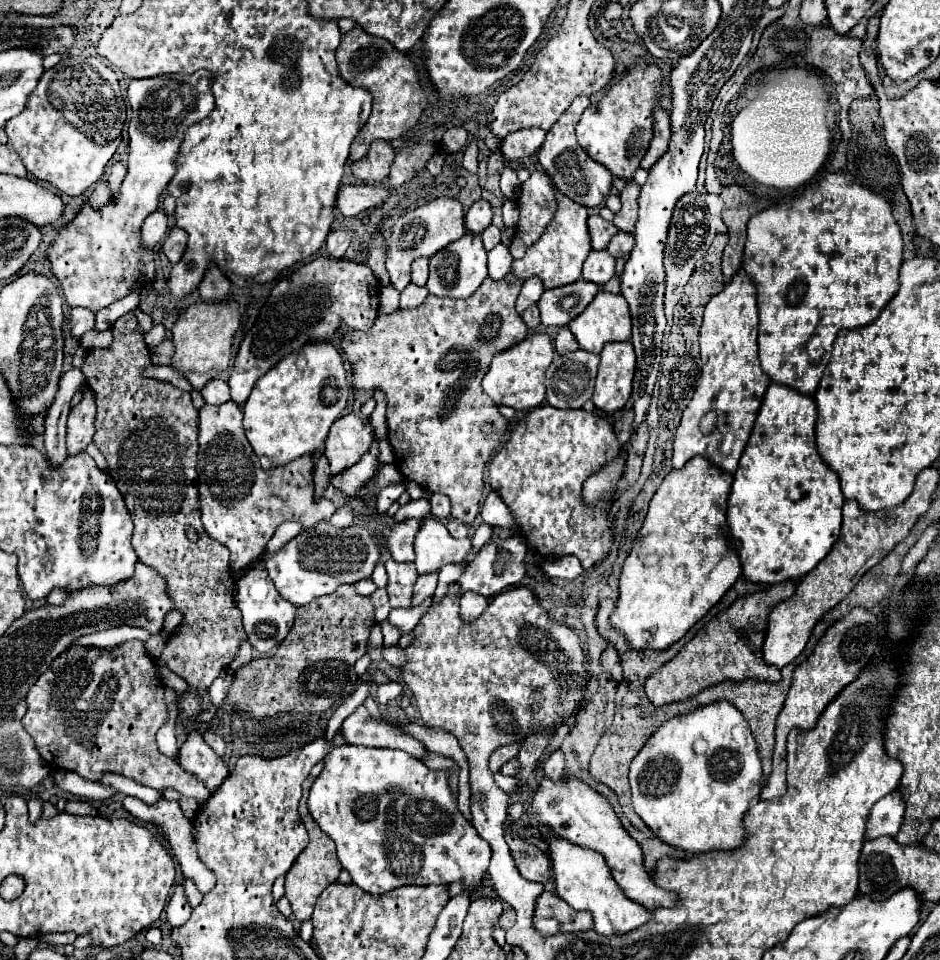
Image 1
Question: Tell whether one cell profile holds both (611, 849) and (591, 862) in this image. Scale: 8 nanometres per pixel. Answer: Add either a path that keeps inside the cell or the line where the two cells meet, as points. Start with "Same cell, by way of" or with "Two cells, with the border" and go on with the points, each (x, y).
Two cells, with the border (555, 836), (571, 841), (574, 845), (601, 853), (614, 881), (622, 889), (624, 895), (651, 912)

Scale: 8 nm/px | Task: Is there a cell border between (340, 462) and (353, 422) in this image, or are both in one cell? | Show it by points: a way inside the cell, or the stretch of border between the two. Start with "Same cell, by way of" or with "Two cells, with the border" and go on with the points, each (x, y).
Same cell, by way of (351, 452)

